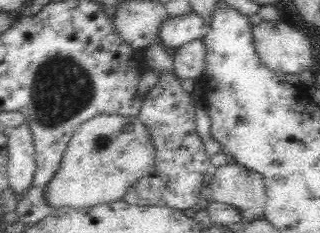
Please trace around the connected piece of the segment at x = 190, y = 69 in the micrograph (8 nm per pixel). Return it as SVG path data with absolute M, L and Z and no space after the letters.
M202 38L177 47L173 53L173 73L181 80L199 80L205 70L205 55Z

